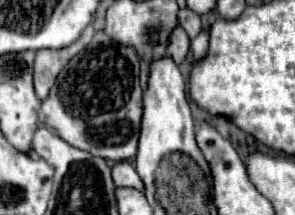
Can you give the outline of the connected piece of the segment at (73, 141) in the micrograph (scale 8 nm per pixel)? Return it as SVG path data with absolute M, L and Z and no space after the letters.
M99 31L95 33L95 39L87 45L87 51L81 51L61 71L47 101L43 101L41 105L39 121L51 127L63 141L67 141L69 145L81 151L89 151L109 161L129 161L137 155L137 141L139 141L141 115L143 115L141 99L143 99L143 91L139 85L139 59L135 51L117 45L103 31Z

